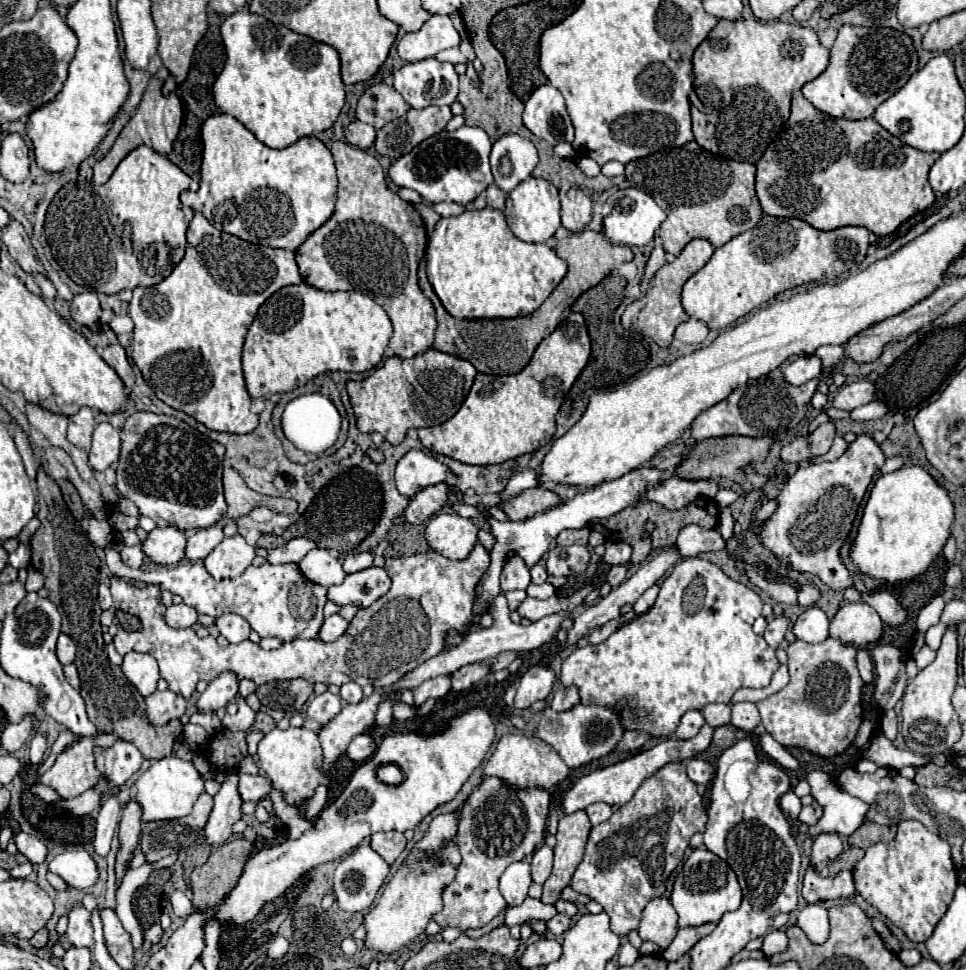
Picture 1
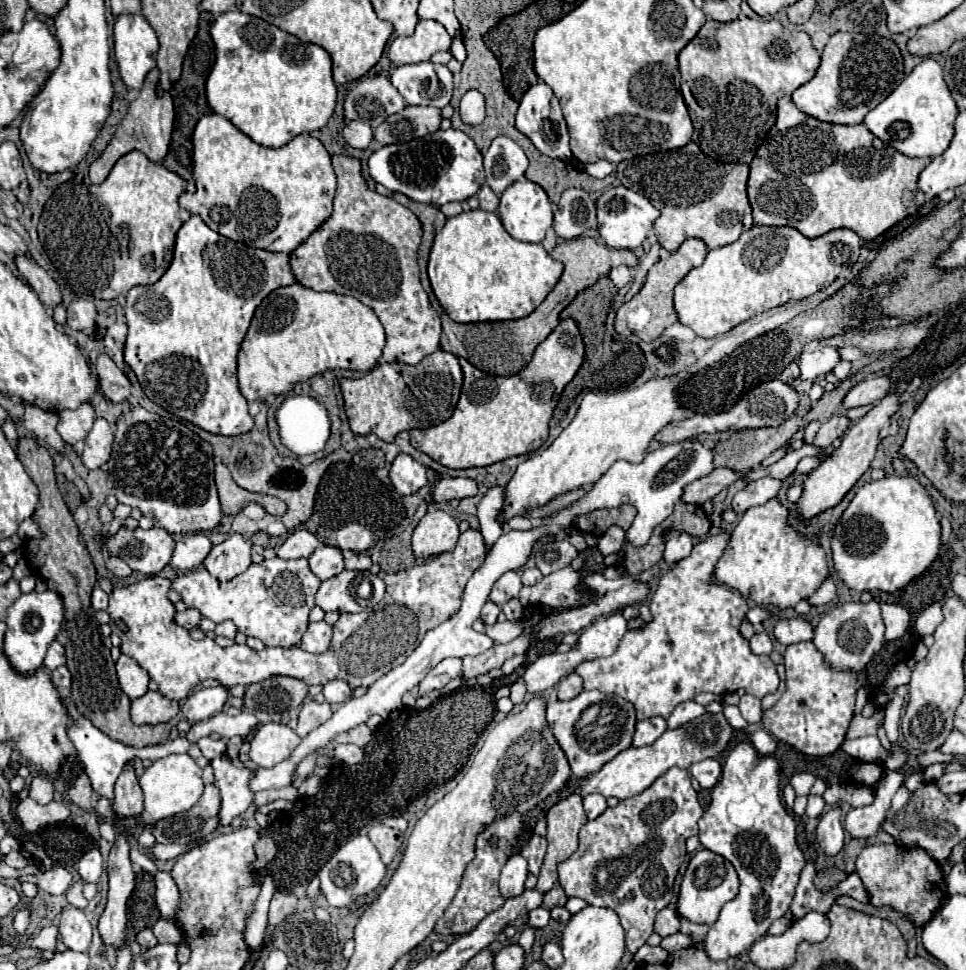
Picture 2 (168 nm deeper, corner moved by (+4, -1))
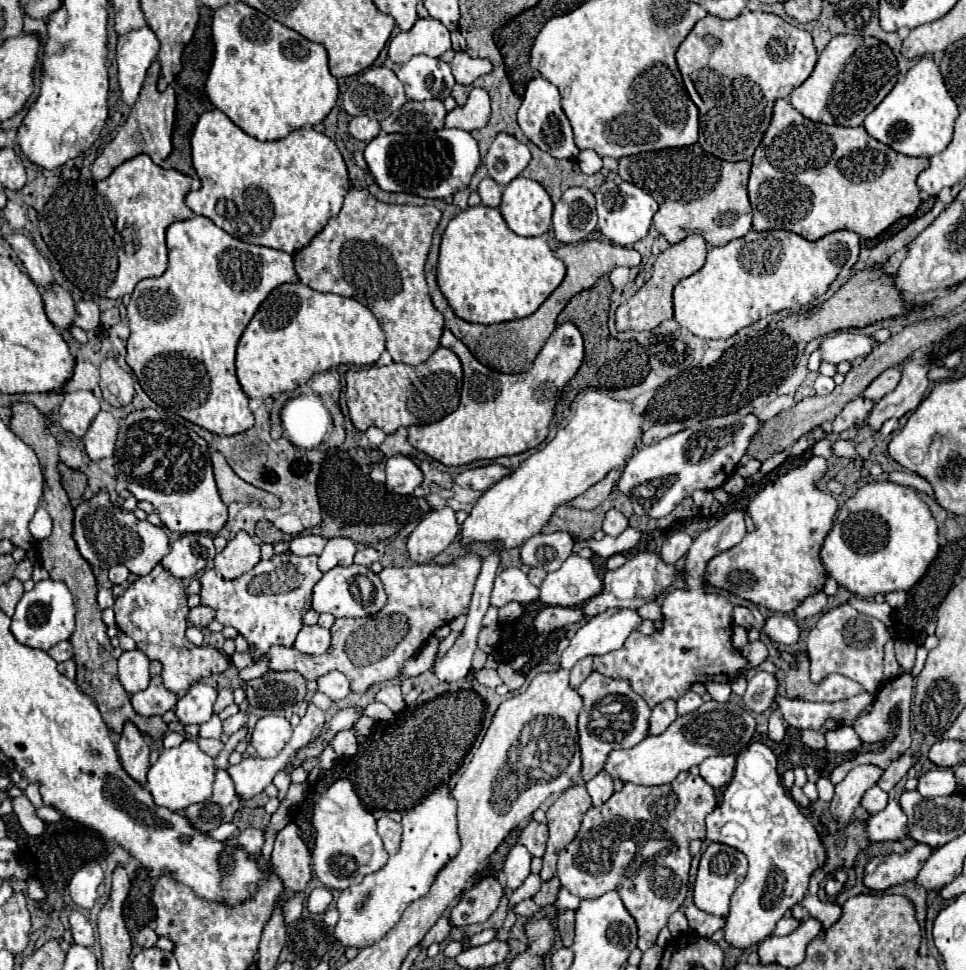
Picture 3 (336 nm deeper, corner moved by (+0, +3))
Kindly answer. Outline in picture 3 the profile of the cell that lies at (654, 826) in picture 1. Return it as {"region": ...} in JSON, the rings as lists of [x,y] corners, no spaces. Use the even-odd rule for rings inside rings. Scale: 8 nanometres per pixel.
{"region":[[[681,773],[669,785],[643,787],[635,783],[625,783],[621,791],[615,791],[601,807],[587,809],[577,837],[565,845],[559,853],[557,875],[569,893],[579,899],[595,899],[607,891],[617,891],[635,917],[639,927],[639,949],[647,951],[655,945],[659,931],[667,925],[671,913],[675,913],[687,897],[691,855],[689,843],[693,839],[705,839],[705,817],[717,807],[715,789],[705,783],[701,775]]]}

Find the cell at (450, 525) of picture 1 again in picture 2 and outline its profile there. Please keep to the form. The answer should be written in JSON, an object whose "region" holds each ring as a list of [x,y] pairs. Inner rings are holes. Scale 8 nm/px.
{"region":[[[429,507],[425,517],[413,531],[413,553],[415,557],[435,557],[445,551],[453,551],[459,541],[457,521],[439,509]]]}

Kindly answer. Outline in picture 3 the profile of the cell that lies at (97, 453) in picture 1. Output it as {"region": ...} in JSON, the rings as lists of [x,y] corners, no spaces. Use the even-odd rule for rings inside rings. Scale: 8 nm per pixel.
{"region":[[[99,411],[97,417],[93,419],[89,431],[83,435],[85,453],[89,455],[91,461],[97,461],[103,457],[113,457],[117,431],[119,431],[119,423],[115,421],[115,417],[107,411]]]}

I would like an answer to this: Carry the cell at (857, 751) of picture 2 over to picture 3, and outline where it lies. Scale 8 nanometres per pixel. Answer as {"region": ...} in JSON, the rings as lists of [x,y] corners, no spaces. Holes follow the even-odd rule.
{"region":[[[839,727],[825,733],[825,743],[827,743],[827,751],[847,753],[847,751],[855,751],[861,745],[861,739],[851,727]]]}

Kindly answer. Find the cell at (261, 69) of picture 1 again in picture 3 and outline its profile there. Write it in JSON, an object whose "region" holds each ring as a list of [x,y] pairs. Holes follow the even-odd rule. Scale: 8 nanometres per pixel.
{"region":[[[237,1],[227,3],[213,13],[211,35],[215,45],[215,59],[205,81],[209,101],[221,109],[239,129],[259,141],[275,141],[287,137],[291,131],[321,123],[337,101],[337,79],[329,73],[327,51],[297,31],[277,23],[265,13]]]}

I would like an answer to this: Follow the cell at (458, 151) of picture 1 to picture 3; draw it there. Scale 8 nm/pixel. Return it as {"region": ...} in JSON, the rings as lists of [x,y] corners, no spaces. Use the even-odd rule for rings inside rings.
{"region":[[[447,127],[429,133],[379,133],[367,143],[363,157],[371,177],[383,191],[403,191],[433,199],[445,199],[465,189],[481,163],[477,141],[471,133]]]}

